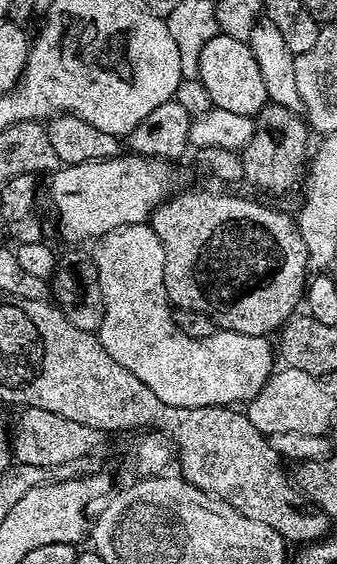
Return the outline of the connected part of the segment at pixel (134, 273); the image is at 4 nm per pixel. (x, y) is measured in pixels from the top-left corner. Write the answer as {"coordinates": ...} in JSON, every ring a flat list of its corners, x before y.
{"coordinates":[[149,223,116,227,116,231,108,231,103,237,97,238,97,245,98,250,93,250,92,256,104,311,97,339,104,351,108,351,108,355,120,363,120,367,132,371,132,375,136,375,144,387,149,387,156,394,156,399,185,409,209,405,234,407,239,404,237,401,249,403,265,387,276,369,276,349,271,342,269,345,266,337,226,331,208,339,188,339,188,335,176,331,174,309,164,287,164,243,160,243]]}

